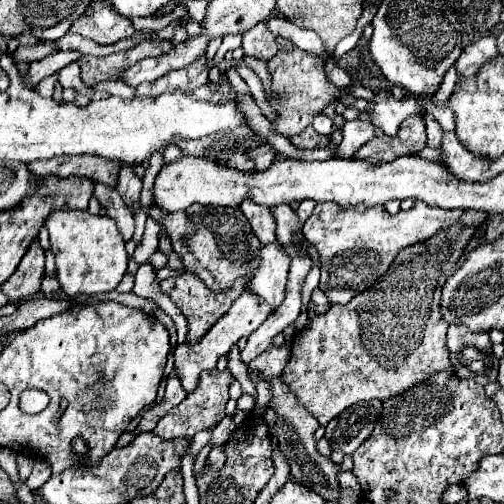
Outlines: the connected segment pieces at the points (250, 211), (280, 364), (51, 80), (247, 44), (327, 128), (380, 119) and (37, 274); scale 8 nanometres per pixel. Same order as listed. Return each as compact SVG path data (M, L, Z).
M247 198L239 208L245 212L245 218L251 224L251 230L255 230L255 236L261 242L275 242L275 220L269 214L267 206L255 204Z
M283 344L283 346L269 346L263 354L259 354L259 358L253 358L247 364L247 368L249 370L259 370L265 380L271 380L275 376L281 376L287 360L289 360L287 344Z
M59 71L55 72L54 74L44 78L37 87L36 92L43 97L52 97L54 85L57 82Z
M259 22L249 32L243 32L243 52L245 56L253 56L257 60L271 60L279 50L277 36L267 28L267 22Z
M319 112L319 114L313 118L311 126L313 126L319 134L325 134L325 136L329 136L329 134L333 132L333 122L331 122L323 112Z
M379 90L375 96L375 102L369 106L367 110L373 118L373 124L379 126L384 134L395 136L403 120L409 116L423 116L423 108L421 108L421 100L405 94L401 100L395 100L389 92Z
M35 238L25 252L17 270L1 284L1 290L9 300L27 300L41 288L41 276L45 274L45 250Z

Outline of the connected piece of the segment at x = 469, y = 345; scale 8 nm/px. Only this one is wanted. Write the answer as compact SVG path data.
M449 326L447 346L459 378L473 378L483 386L497 380L499 360L491 350L489 332L469 332L465 326Z

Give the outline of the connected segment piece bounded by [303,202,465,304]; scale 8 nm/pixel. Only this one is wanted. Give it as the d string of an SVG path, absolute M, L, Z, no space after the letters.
M415 202L411 210L401 210L399 214L387 214L383 205L363 204L343 210L335 204L317 204L313 214L303 224L303 236L313 244L321 256L321 284L331 304L347 304L353 296L367 290L375 280L379 280L399 250L433 238L439 230L451 228L459 222L465 210L441 210L431 208L425 202Z

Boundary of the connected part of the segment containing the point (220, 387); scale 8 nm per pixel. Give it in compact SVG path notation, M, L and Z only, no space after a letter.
M217 368L215 370L207 370L207 374L201 374L199 378L199 386L195 388L195 392L191 392L179 406L175 406L169 414L165 414L153 434L157 434L159 438L193 438L197 432L201 430L211 430L217 426L219 420L225 418L225 404L229 400L229 386L231 382L235 380L235 376L231 374L231 370L223 370L219 372Z

